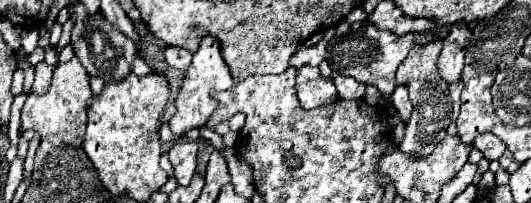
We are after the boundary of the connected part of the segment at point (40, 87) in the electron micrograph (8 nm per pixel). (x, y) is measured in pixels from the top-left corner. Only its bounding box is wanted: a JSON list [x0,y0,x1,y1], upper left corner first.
[33,60,53,94]

